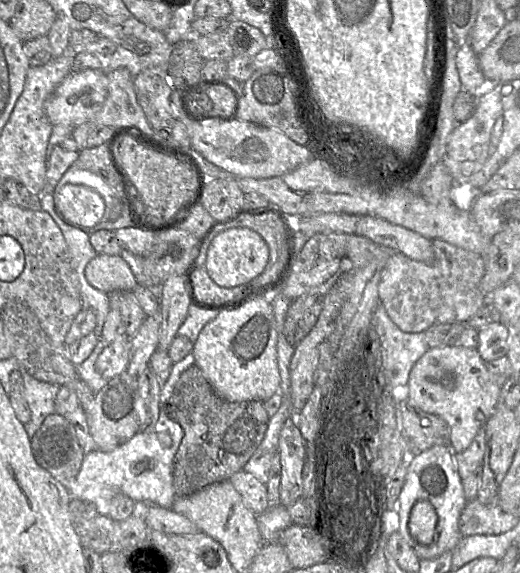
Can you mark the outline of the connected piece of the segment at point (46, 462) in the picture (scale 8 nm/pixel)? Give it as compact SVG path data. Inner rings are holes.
M57 413L48 415L30 443L37 464L68 487L85 455L68 420Z

